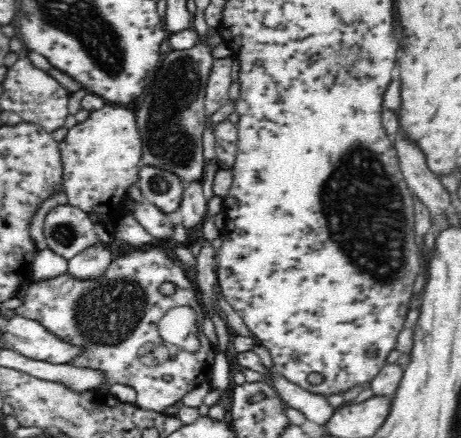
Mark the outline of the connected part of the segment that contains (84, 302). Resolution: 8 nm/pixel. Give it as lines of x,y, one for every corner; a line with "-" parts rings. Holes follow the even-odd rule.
159,245
135,248
115,254
107,272
98,279
81,281
67,272
54,279
31,282
25,293
25,302
16,311
23,318
40,322
61,340
80,346
84,350
84,355
77,357
72,362
73,366
95,368
106,372
108,382
112,382
113,385
132,386
137,391
135,404
141,409
162,412
163,409
183,399
183,396
191,392
193,388
205,382
211,384
211,370
215,362
214,345
203,334
203,318
205,318
206,310
200,303
198,288
193,277
186,273
183,272
174,254
-
164,282
171,282
175,285
173,294
163,294
159,290
-
176,306
187,306
195,310
197,326
200,328
196,350
189,351
162,340
158,331
158,322
168,310

